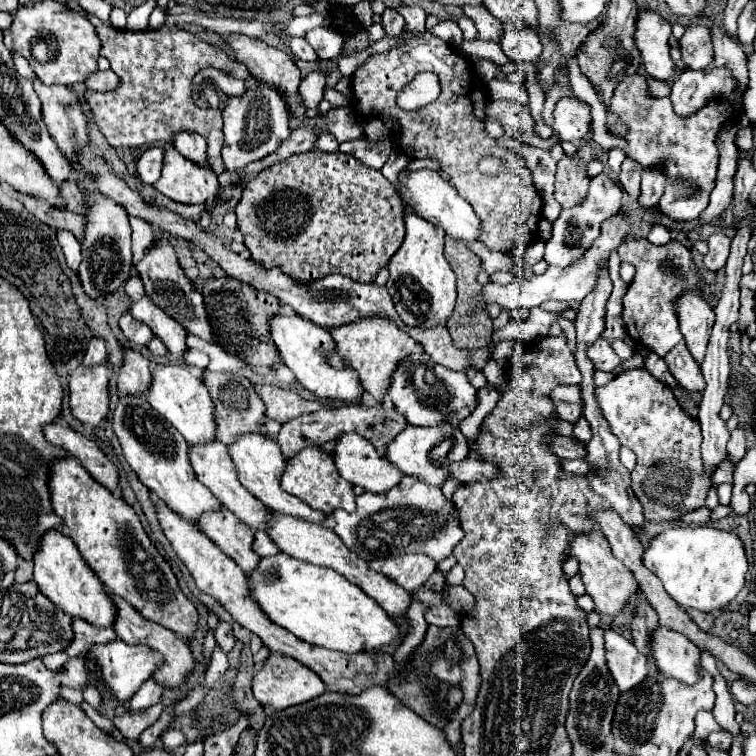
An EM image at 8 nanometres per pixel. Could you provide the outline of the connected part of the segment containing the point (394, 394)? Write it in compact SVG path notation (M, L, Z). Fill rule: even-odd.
M422 351L412 353L402 361L402 365L398 365L398 369L394 369L388 395L394 407L406 415L410 425L436 425L440 421L458 425L474 411L476 405L476 389L468 383L466 375L446 369L444 365L432 365L430 357Z

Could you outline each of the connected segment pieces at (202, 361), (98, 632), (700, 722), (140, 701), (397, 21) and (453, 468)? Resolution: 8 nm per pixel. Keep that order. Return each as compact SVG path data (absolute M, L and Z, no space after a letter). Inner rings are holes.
M188 349L188 351L184 353L184 361L186 361L188 365L194 365L194 367L202 369L202 371L206 371L208 365L210 365L208 355L202 353L202 351L196 351L196 349Z
M72 619L72 621L74 621L74 641L70 641L70 645L64 651L68 657L74 657L74 655L86 651L88 645L106 643L110 639L116 639L116 633L112 629L90 627L90 623L86 623L82 619Z
M704 711L696 715L696 731L692 735L692 741L698 745L702 739L706 739L712 731L720 731L722 727L716 723L712 711Z
M154 679L144 681L142 687L138 689L138 693L134 693L134 697L128 701L128 709L130 711L144 711L144 709L156 705L160 701L162 691L164 689Z
M386 8L381 18L381 25L384 25L384 31L386 31L388 37L400 35L404 31L404 18L397 11L394 11L393 8Z
M466 457L462 461L456 461L454 465L448 465L448 473L460 483L470 483L470 481L494 479L498 475L498 469L488 461Z

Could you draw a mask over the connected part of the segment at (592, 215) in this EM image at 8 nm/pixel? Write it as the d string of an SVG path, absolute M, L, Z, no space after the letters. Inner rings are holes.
M606 173L596 175L590 181L590 191L588 191L584 203L574 207L572 211L564 209L560 213L560 217L554 221L554 225L552 225L552 239L546 241L544 261L548 265L558 265L558 267L568 267L572 261L576 261L594 243L594 239L600 235L602 221L606 221L614 213L618 213L618 209L622 205L622 193L624 193L622 185L616 183L614 179L610 179Z

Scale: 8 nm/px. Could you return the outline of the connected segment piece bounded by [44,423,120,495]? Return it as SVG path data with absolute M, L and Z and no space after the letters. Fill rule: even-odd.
M62 423L46 425L44 435L52 445L62 447L72 457L76 457L100 485L120 495L120 477L116 465L98 449L98 445L92 439L86 439L82 433L76 433Z

